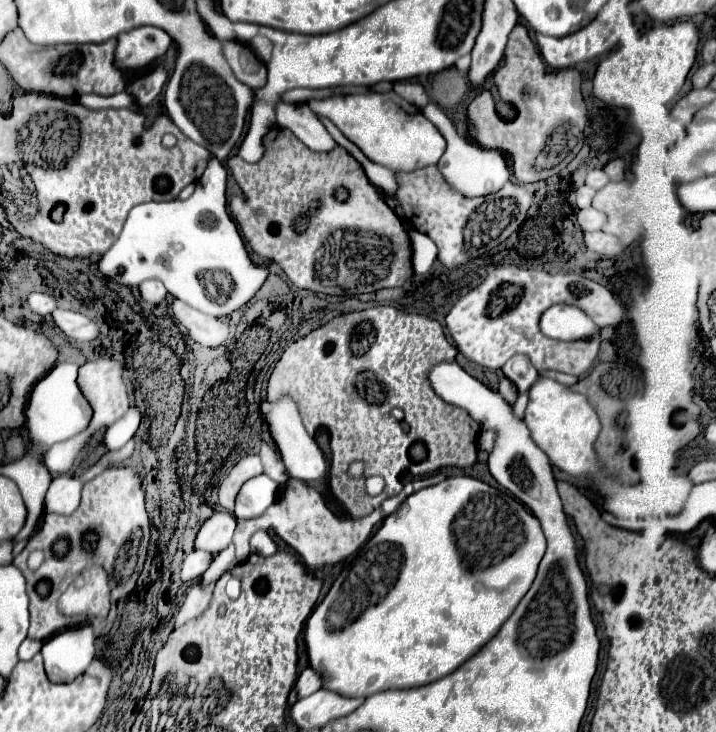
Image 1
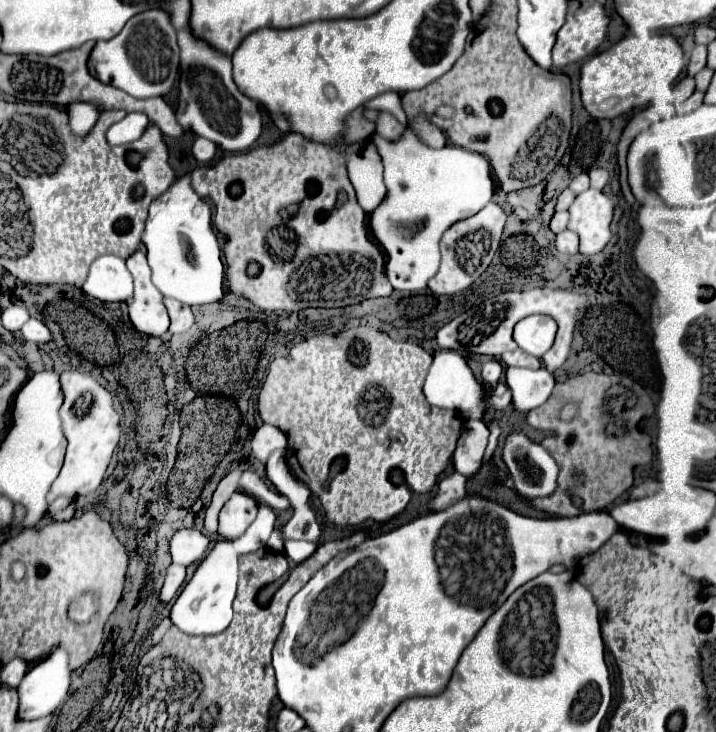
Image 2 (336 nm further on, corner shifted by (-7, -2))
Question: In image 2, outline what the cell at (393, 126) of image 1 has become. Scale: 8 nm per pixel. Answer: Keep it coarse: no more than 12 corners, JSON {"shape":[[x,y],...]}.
{"shape":[[380,112],[376,132],[396,142],[406,132],[392,114]]}

